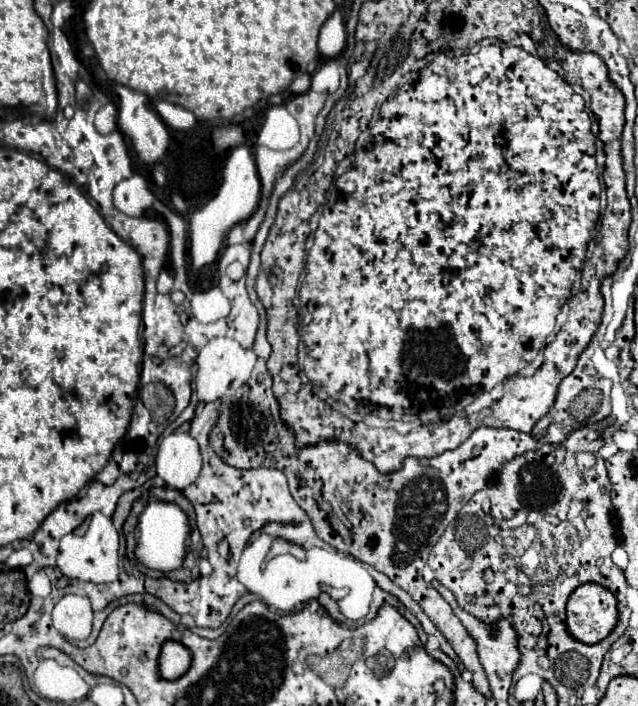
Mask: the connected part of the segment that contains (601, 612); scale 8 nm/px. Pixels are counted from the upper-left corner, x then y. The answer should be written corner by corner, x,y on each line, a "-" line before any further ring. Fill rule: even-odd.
581,584
567,600
567,632
583,642
597,644
617,624
617,600
599,584

